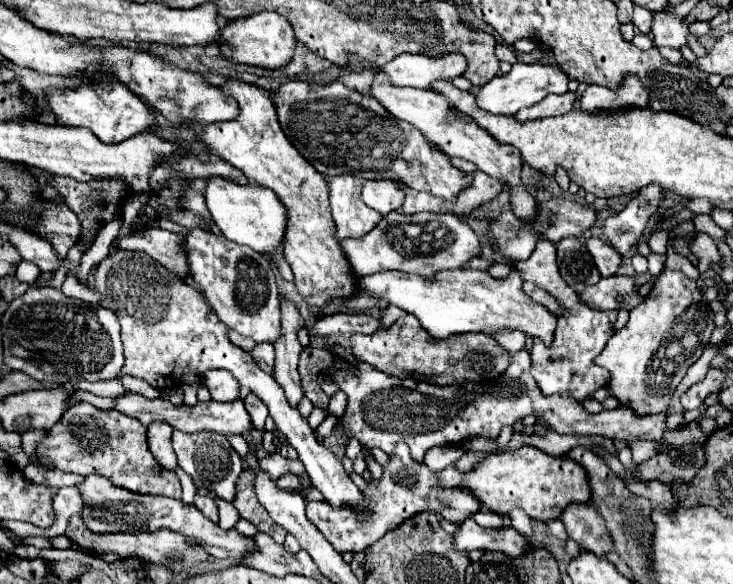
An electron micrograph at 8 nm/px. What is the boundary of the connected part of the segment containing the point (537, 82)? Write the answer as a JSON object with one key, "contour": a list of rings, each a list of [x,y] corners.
{"contour":[[[516,62],[508,74],[494,76],[486,86],[480,88],[480,92],[476,94],[476,104],[490,114],[514,116],[520,108],[534,106],[536,102],[540,102],[544,96],[548,96],[552,92],[554,94],[568,92],[568,76],[562,70],[552,68],[548,64],[540,64],[540,62],[536,62],[536,64]]]}

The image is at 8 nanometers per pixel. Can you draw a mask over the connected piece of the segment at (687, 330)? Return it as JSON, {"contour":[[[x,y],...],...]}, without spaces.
{"contour":[[[664,268],[654,282],[652,294],[630,310],[624,328],[614,332],[596,364],[610,370],[610,394],[630,404],[636,414],[658,414],[668,408],[672,392],[686,370],[700,358],[714,330],[714,314],[702,290],[682,270]]]}

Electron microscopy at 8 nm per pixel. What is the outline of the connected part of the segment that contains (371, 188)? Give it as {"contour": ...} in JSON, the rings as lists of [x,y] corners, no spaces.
{"contour":[[[364,180],[360,198],[366,206],[378,210],[382,216],[402,206],[404,194],[390,180]]]}

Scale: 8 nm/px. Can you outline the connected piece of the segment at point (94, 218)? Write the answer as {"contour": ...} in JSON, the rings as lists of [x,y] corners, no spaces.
{"contour":[[[52,176],[48,180],[64,198],[70,210],[74,210],[82,222],[82,238],[96,234],[100,226],[110,222],[122,212],[122,180],[100,180],[80,184],[72,178]]]}

